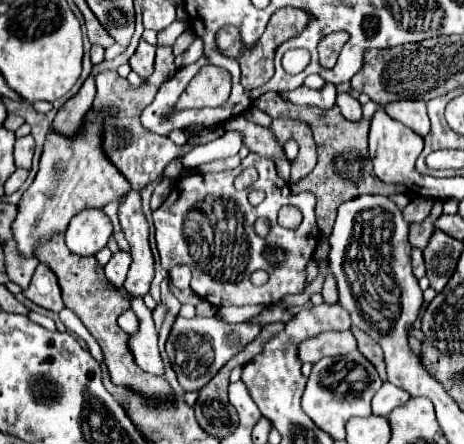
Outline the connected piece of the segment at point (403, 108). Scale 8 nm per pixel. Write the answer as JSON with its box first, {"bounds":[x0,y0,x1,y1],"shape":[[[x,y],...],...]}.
{"bounds":[385,101,429,137],"shape":[[[395,101],[385,105],[385,111],[389,113],[389,117],[405,123],[421,137],[429,133],[429,117],[427,117],[425,101]]]}

